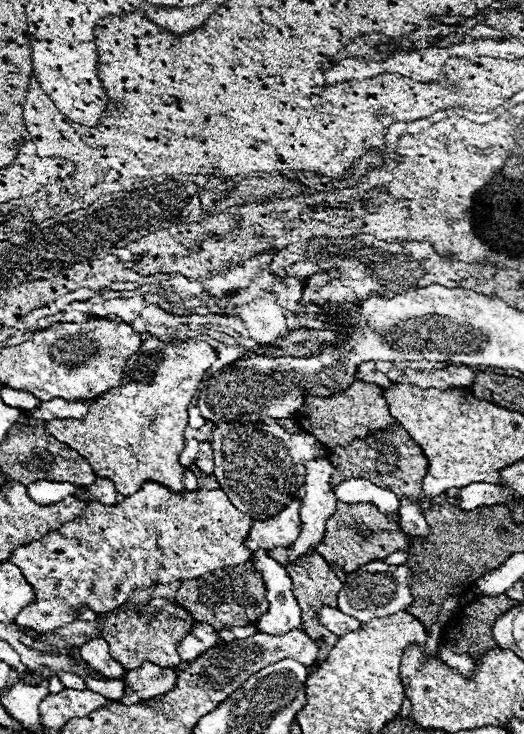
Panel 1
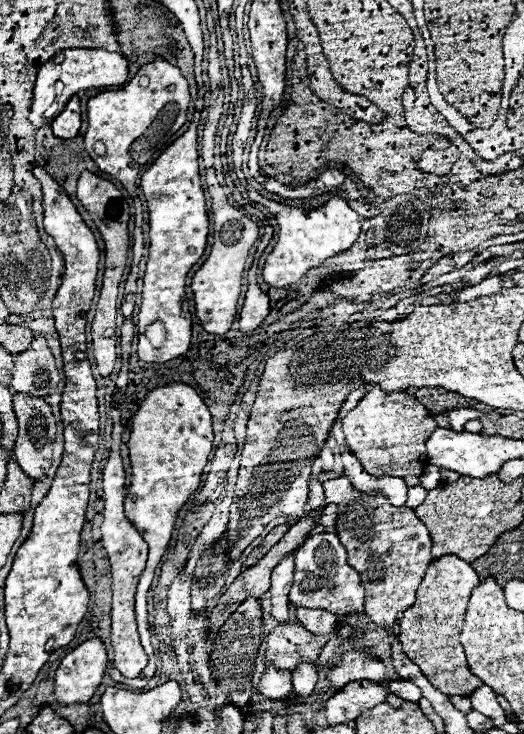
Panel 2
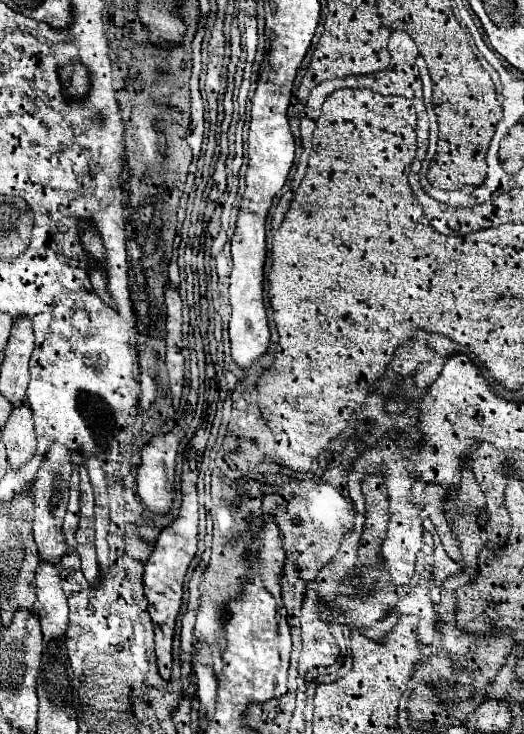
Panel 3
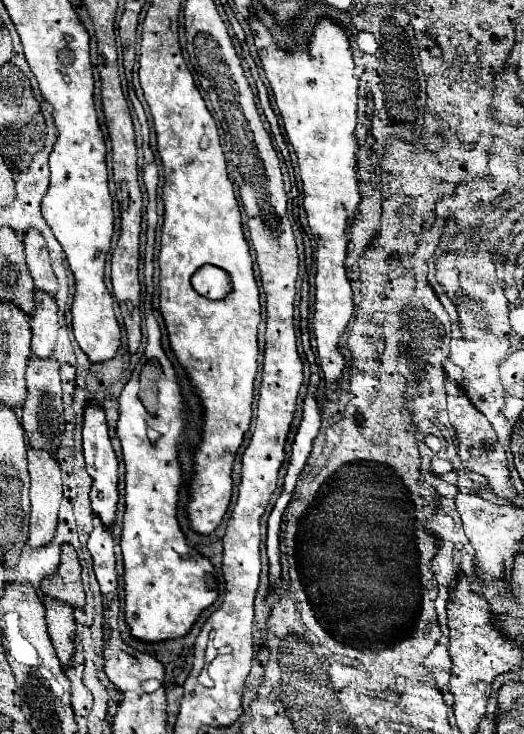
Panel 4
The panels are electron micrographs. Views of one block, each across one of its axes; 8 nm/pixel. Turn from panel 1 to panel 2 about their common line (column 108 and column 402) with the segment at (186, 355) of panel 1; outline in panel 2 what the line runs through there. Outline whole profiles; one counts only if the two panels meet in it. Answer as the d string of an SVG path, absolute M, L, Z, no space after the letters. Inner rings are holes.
M372 384L358 406L342 420L346 442L350 450L360 458L364 470L370 476L398 476L408 488L422 486L420 476L428 466L426 440L438 428L434 416L408 392L386 394L380 384Z

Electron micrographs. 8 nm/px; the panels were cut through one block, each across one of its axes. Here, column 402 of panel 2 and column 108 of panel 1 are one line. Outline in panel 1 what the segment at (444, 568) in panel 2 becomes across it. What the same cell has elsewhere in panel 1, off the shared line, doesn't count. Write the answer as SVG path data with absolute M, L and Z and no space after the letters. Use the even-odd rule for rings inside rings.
M156 598L148 604L104 614L98 626L98 636L102 636L108 642L112 658L126 670L136 670L144 662L152 662L162 668L176 668L180 664L180 654L176 648L194 624L196 620L184 606L174 604L166 598Z

